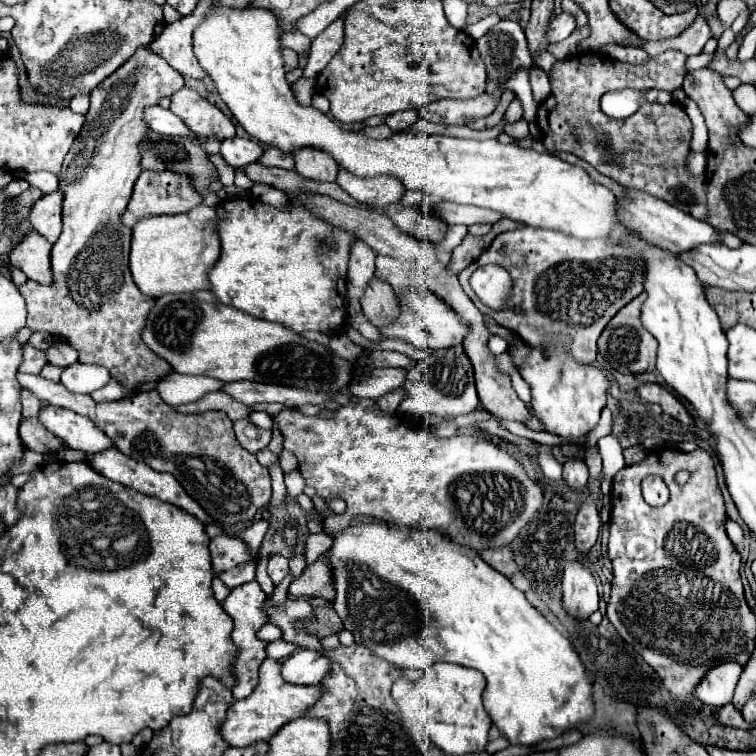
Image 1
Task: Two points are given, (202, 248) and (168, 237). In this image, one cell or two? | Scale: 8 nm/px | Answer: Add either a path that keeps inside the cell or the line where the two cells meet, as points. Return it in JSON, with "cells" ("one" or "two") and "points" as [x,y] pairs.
{"cells":"one","points":[[184,250]]}

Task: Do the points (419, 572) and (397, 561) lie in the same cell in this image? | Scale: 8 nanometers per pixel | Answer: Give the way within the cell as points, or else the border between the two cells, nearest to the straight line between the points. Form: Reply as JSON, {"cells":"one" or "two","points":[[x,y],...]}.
{"cells":"one","points":[[408,565]]}

